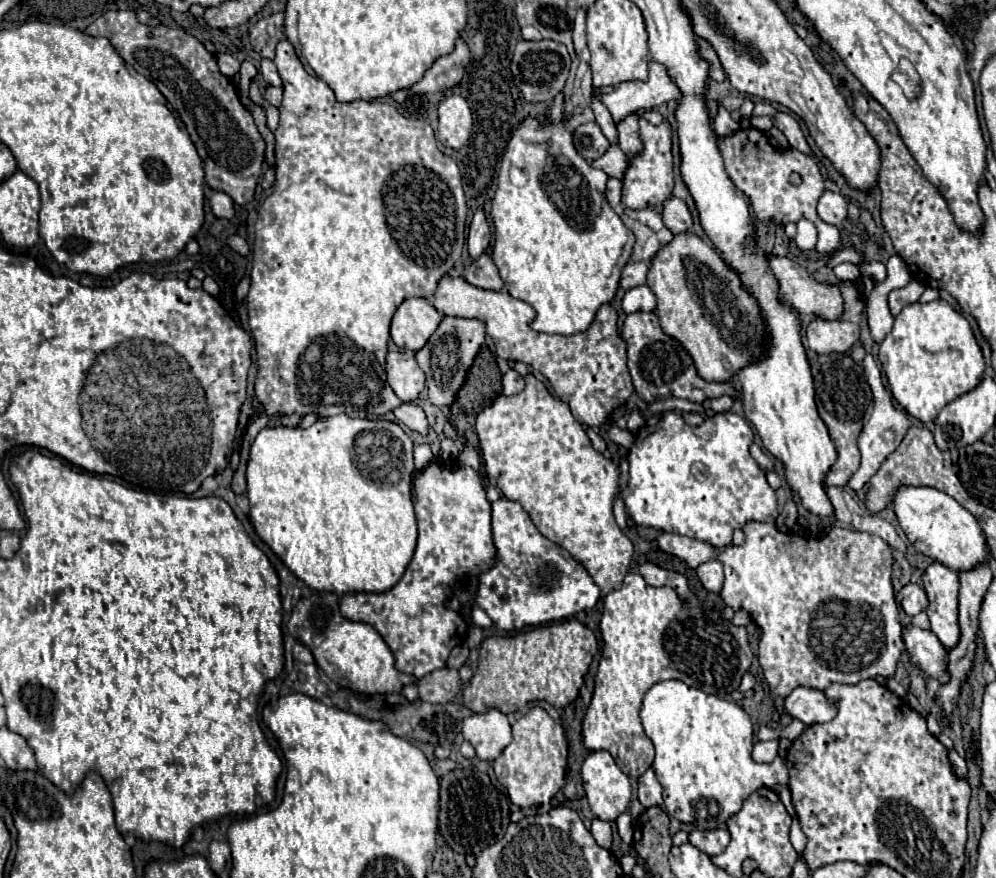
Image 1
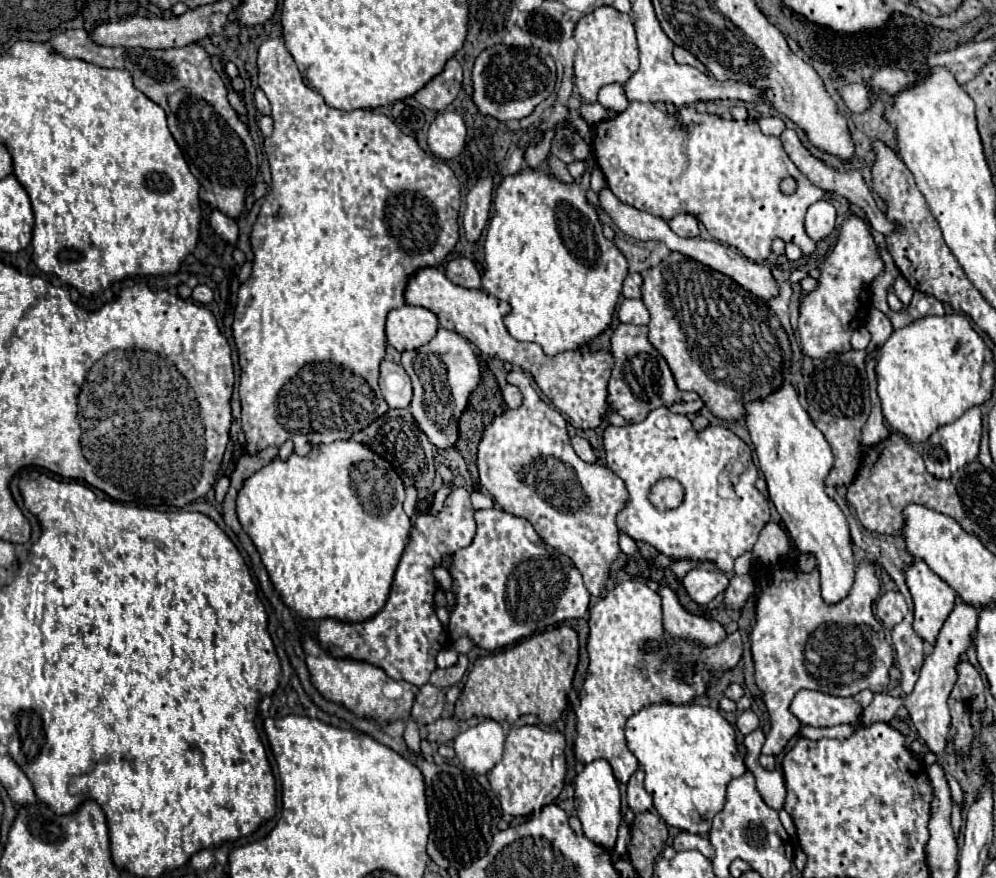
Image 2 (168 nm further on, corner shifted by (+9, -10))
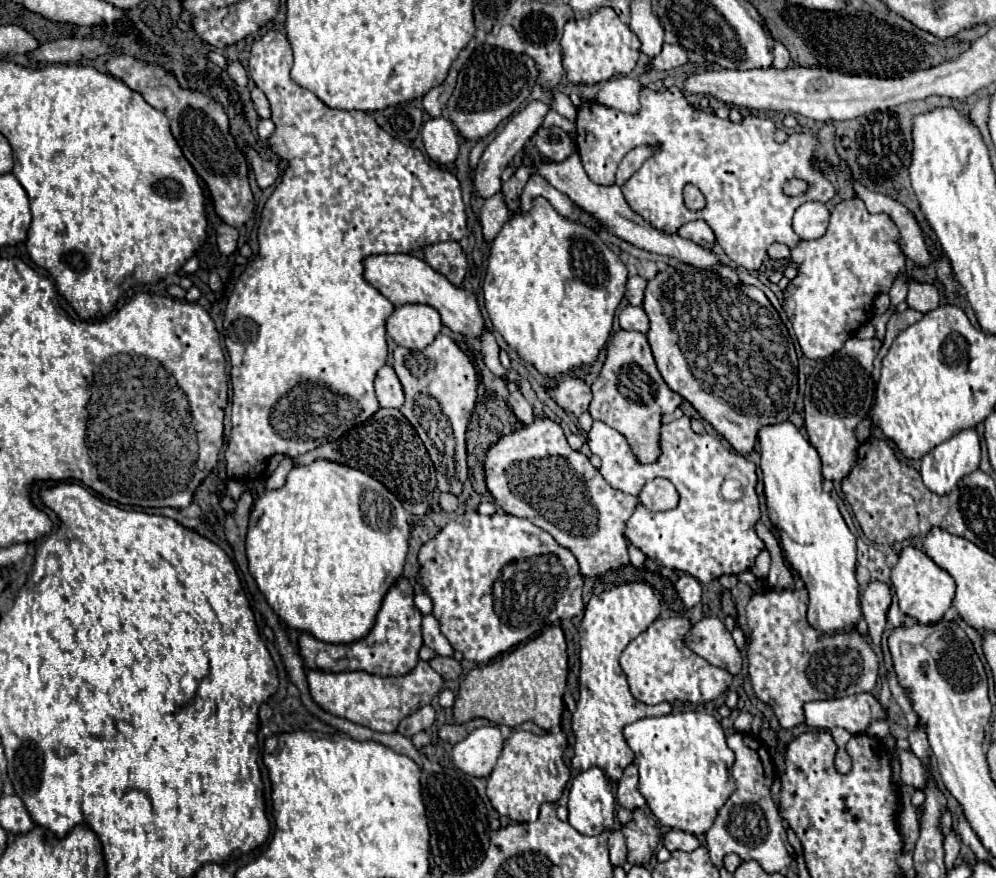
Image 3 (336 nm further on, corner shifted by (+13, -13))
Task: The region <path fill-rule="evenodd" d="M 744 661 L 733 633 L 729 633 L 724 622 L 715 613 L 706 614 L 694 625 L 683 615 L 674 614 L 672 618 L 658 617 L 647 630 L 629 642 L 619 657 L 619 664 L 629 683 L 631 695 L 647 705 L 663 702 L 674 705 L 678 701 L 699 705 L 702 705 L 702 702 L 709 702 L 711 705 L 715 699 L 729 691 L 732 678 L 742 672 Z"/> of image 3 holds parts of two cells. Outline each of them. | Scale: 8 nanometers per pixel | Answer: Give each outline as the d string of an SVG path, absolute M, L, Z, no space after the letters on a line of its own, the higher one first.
M715 613L706 614L686 634L685 644L707 662L723 668L732 675L738 675L743 668L743 656L724 622Z
M683 615L658 617L647 630L629 642L619 657L619 664L633 698L647 705L663 702L674 705L678 701L699 705L709 702L711 705L715 699L729 691L734 675L713 666L685 644L685 636L691 628L691 622Z

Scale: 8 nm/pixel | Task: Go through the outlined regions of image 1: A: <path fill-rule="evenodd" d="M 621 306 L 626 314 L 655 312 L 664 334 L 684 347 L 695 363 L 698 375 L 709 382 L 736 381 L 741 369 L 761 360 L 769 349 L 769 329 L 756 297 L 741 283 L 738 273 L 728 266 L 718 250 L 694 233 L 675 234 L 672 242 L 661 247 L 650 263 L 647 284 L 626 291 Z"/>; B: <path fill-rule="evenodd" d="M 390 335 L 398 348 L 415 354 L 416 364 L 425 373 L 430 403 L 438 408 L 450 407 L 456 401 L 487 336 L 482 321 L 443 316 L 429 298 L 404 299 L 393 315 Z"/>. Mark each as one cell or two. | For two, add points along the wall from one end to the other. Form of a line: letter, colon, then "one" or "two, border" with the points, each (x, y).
A: two, border (647, 284), (655, 297), (655, 311)
B: two, border (443, 316), (433, 333), (414, 353)

